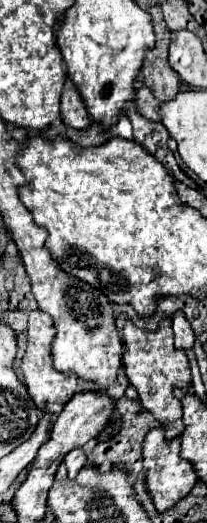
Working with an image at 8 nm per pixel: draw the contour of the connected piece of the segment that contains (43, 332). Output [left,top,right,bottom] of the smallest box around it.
[23,311,79,415]

